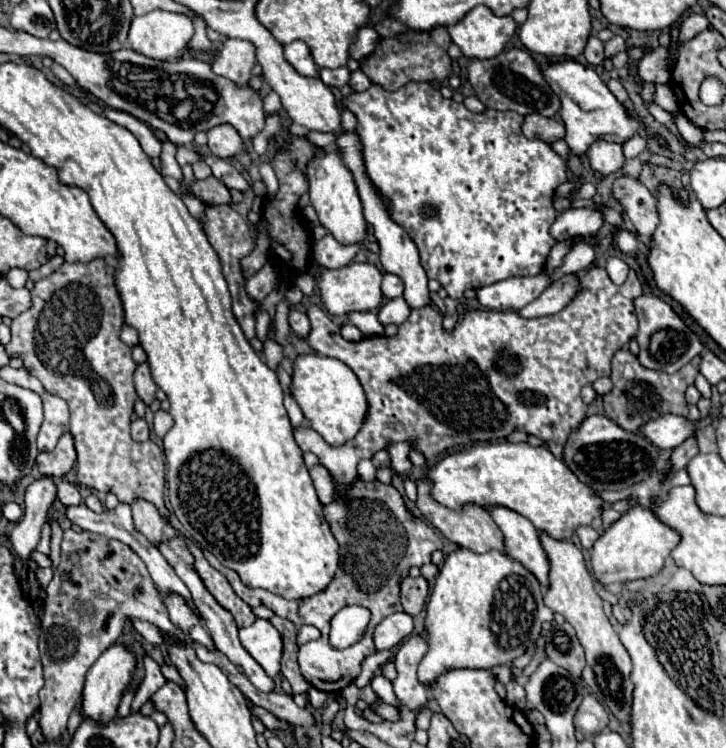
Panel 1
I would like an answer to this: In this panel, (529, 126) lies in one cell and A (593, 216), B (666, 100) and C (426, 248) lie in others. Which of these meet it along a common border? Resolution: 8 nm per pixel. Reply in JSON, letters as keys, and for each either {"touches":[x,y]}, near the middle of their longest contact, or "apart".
{"A":"apart","B":"apart","C":{"touches":[528,137]}}

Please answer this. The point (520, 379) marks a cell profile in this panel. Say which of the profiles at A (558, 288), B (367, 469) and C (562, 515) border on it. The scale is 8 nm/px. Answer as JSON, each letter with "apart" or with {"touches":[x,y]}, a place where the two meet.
{"A":{"touches":[552,313]},"B":{"touches":[358,465]},"C":{"touches":[469,445]}}

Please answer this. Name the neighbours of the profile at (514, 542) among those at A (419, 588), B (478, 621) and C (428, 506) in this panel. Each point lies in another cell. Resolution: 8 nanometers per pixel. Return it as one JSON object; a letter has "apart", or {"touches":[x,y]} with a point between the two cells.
{"A":"apart","B":{"touches":[525,568]},"C":{"touches":[499,529]}}

